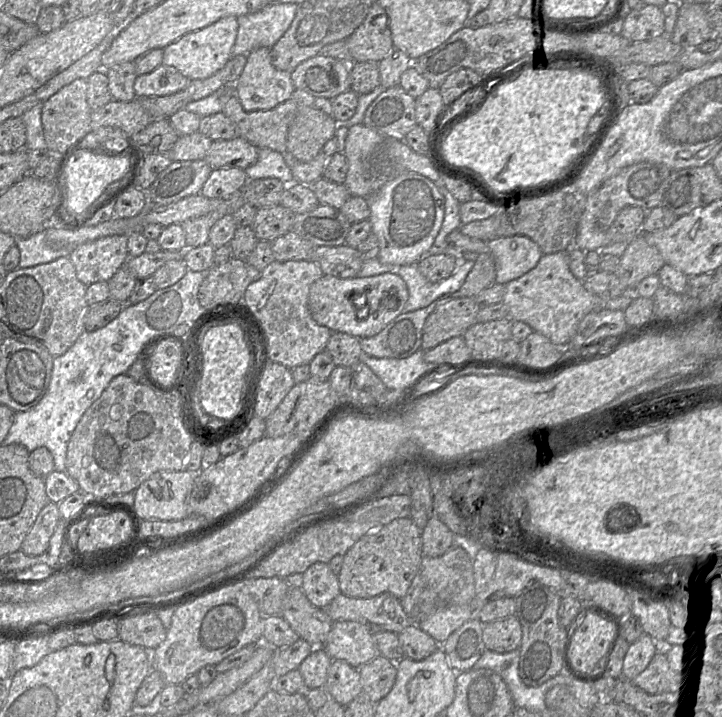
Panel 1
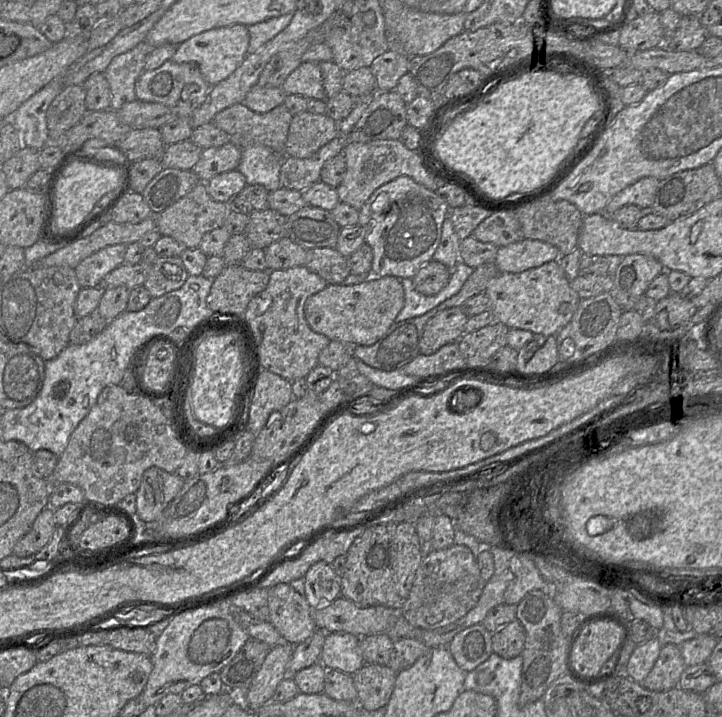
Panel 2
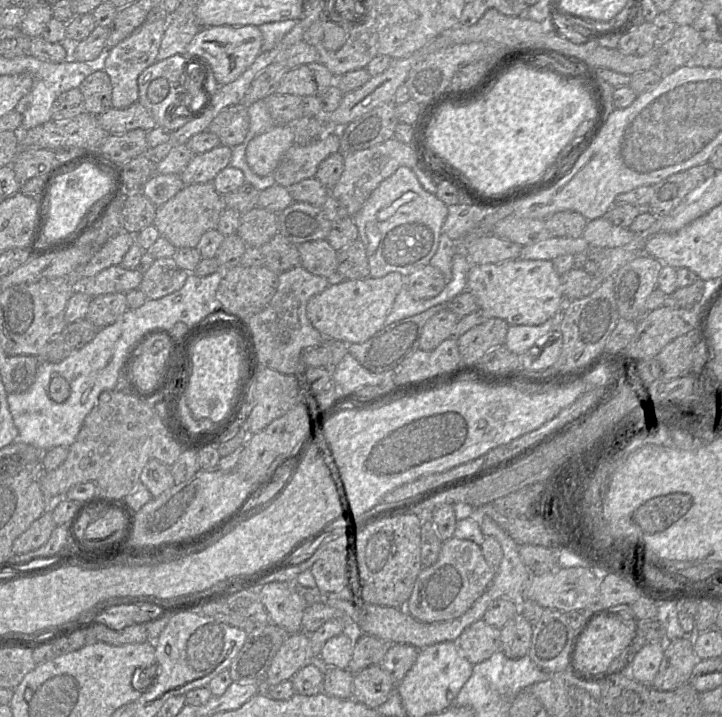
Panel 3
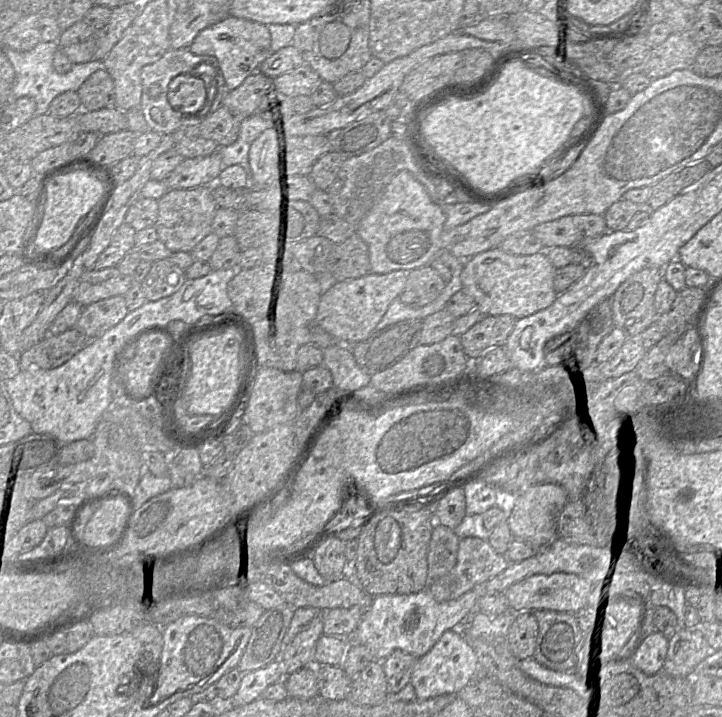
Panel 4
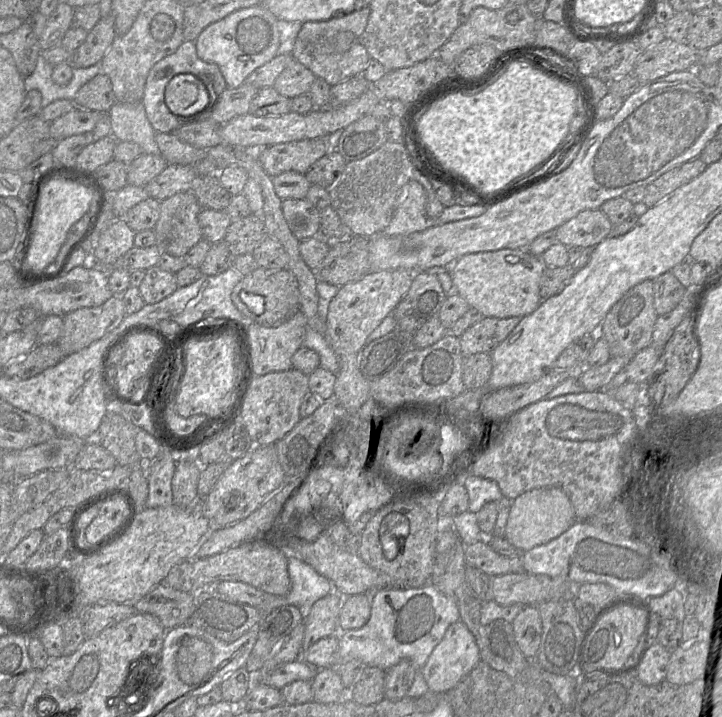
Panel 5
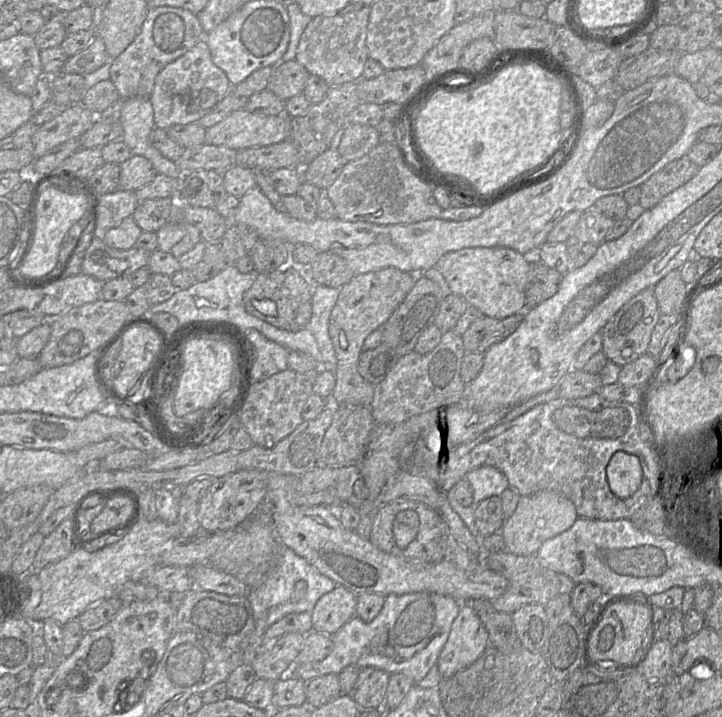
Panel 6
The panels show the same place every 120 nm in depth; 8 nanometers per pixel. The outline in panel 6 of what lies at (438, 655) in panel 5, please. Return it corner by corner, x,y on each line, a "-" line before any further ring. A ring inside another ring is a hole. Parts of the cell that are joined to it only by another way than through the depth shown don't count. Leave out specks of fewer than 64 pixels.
463,602
437,659
441,677
451,677
470,666
488,645
489,635
483,622
470,602

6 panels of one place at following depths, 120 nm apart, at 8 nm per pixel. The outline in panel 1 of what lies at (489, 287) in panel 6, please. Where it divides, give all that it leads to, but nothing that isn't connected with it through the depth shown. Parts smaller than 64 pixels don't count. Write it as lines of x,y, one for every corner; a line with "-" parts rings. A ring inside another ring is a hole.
560,251
560,252
556,252
556,253
552,253
552,254
543,254
542,257
540,258
540,260
538,261
537,265
532,270
530,270
528,273
524,274
523,276
508,282
505,285
502,303
504,303
504,305
507,306
508,317
512,321
521,321
521,322
526,323
533,329
533,331
538,332
538,333
542,334
543,336
547,337
552,343
554,343
557,346
567,346
570,339
574,336
574,334
577,330
578,324
588,313
590,313
591,311
594,311
594,310
622,310
622,311
625,311
625,309
630,305
630,303
633,301
633,299
635,297
640,297
640,296
635,296
635,294
633,292
628,292
628,293
624,293
621,296
616,297
616,298
601,298
599,296
596,296
596,295
590,293
589,291
587,291
585,289
585,287
583,285
583,281
578,280
571,273
570,268
569,268
569,251

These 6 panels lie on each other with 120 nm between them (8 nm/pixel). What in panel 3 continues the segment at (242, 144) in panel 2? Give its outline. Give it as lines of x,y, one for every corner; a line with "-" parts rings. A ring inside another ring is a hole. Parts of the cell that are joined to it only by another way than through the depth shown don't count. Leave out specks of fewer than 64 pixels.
237,104
223,109
212,120
208,130
218,136
221,145
234,148
244,141
249,127
248,107

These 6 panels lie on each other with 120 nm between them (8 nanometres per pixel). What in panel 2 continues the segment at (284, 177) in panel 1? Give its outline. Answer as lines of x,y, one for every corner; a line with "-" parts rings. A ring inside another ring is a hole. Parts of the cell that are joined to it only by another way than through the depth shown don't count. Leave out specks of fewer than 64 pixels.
264,145
242,149
239,170
248,185
261,185
269,192
277,190
280,184
280,169
285,154
276,154

